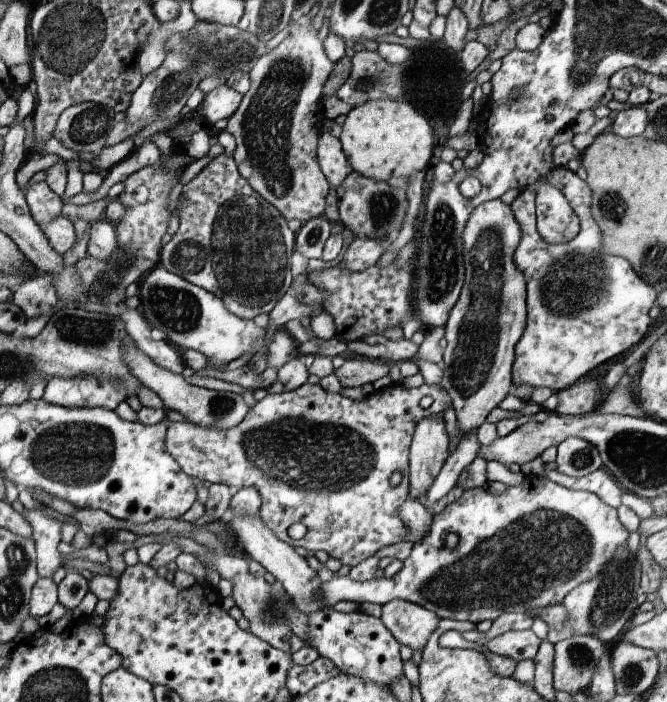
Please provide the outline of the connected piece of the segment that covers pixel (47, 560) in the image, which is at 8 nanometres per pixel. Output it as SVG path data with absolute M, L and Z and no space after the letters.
M29 510L26 520L33 530L39 578L52 578L58 568L63 568L58 552L63 522L58 522L58 519L48 516L44 510Z

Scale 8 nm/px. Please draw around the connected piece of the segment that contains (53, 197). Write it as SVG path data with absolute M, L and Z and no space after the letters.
M46 181L29 186L25 191L25 199L32 218L40 226L44 224L48 226L48 222L61 215L63 206L61 197L50 190Z

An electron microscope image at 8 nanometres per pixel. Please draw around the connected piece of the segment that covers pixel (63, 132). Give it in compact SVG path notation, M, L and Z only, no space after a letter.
M88 101L68 108L55 128L56 140L76 152L99 153L115 124L115 112Z

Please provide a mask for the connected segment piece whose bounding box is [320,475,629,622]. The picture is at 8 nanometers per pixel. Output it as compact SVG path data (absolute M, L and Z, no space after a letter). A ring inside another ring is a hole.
M526 475L524 482L518 486L507 486L506 490L502 494L492 494L488 492L484 487L474 487L473 489L465 489L462 495L454 502L447 504L447 506L440 512L433 516L432 524L430 524L430 530L428 534L422 538L421 542L413 543L410 556L406 557L403 563L402 570L394 576L394 578L379 577L369 581L358 582L355 579L351 579L348 575L338 576L334 575L332 580L322 583L320 588L320 600L324 600L326 607L333 607L338 602L346 600L346 602L357 602L358 604L364 604L364 602L370 602L378 604L378 606L384 606L392 602L392 600L408 600L408 602L414 602L424 608L438 614L440 619L450 618L456 620L470 620L468 614L472 614L474 610L490 610L486 612L486 619L490 619L496 622L496 616L500 616L504 613L522 613L538 615L542 609L559 605L564 600L571 590L574 590L576 586L583 585L584 582L590 582L593 578L599 576L599 573L606 568L607 564L616 554L616 550L620 547L627 547L628 544L628 530L620 523L616 509L612 506L608 506L599 496L596 494L581 490L572 490L561 486L558 483L550 481L550 479L539 478L535 475ZM450 533L455 533L458 536L458 543L453 549L449 549L445 546L446 537Z

